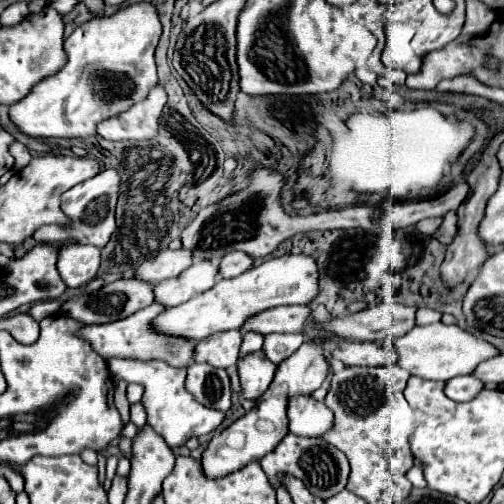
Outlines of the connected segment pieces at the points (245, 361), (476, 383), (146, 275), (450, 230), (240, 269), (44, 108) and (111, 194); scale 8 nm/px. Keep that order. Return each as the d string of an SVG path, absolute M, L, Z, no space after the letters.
M259 350L241 358L237 368L241 378L241 396L247 400L257 400L269 388L277 366L271 360L267 360L263 350Z
M455 376L455 380L445 382L445 396L455 402L467 402L483 390L483 382L473 376Z
M163 250L155 254L153 258L141 262L135 270L137 280L149 280L149 284L157 284L161 280L177 276L181 270L185 270L191 264L191 252L189 250Z
M449 212L447 216L443 216L443 222L441 222L439 230L435 232L435 238L441 244L449 244L455 236L455 230L457 230L457 216L455 216L455 212Z
M229 252L221 264L219 264L219 276L217 278L235 278L243 274L247 268L251 268L253 260L245 252Z
M137 2L125 8L119 8L113 16L107 18L93 18L89 22L83 22L67 40L65 40L65 52L67 52L67 64L55 74L47 76L47 80L35 84L35 90L31 94L15 104L11 104L9 114L11 120L21 128L21 132L29 136L47 136L47 138L85 138L93 136L95 126L135 102L143 100L151 86L157 84L157 66L155 66L155 48L159 42L159 36L163 32L157 8L147 2Z
M105 168L87 182L73 186L61 196L61 210L65 212L67 218L71 218L71 224L41 226L33 234L33 238L41 244L61 244L67 238L75 238L79 244L93 244L97 248L103 248L109 242L111 234L115 232L115 206L119 198L119 184L121 184L119 172L115 168Z

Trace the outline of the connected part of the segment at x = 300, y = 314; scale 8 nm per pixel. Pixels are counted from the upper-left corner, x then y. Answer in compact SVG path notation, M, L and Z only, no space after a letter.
M279 306L269 308L267 312L259 312L259 316L251 316L241 332L257 332L257 334L273 334L273 332L299 332L309 318L309 308L305 306Z

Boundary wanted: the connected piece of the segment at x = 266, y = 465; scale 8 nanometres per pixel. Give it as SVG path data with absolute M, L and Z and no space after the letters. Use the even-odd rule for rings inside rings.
M287 434L273 452L269 452L260 464L269 478L269 482L275 488L279 487L277 474L279 471L287 472L299 480L303 480L303 458L305 458L305 478L309 476L309 490L319 496L319 498L329 498L335 496L337 492L341 492L347 484L349 478L349 460L343 452L339 452L337 448L333 448L331 444L327 444L323 438L301 438L295 434ZM321 484L321 490L317 490Z

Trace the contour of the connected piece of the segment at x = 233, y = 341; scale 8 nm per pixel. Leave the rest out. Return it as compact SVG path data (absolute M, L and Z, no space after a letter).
M227 330L215 332L195 344L193 362L207 362L217 368L231 368L239 360L241 332Z

